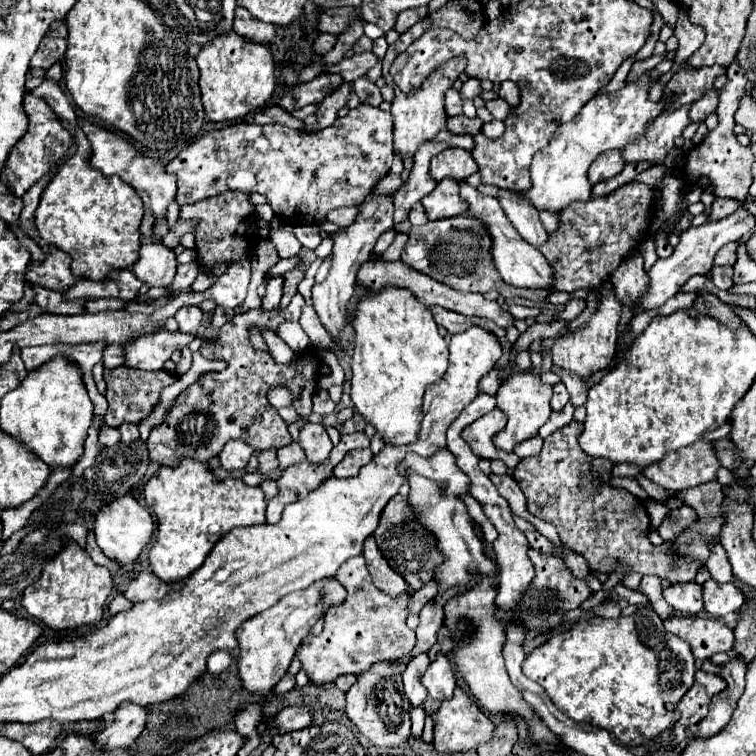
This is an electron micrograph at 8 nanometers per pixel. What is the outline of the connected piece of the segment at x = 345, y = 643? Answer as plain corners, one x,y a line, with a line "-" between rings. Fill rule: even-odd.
362,555
346,561
336,577
348,591
346,603
332,607
324,617
324,631
316,637
308,635
296,651
302,669
306,669
308,679
316,685
336,681
336,677
344,673
358,675
376,661
400,659
414,647
414,631
406,625
408,599
414,593
412,589
402,593
402,597
388,597
376,589

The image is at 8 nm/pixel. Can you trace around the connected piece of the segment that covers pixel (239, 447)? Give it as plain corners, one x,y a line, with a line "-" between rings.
228,441
220,453
220,463
224,469
232,471
232,469
242,469
248,465
248,459
252,457
254,449
250,449
250,445
246,445
244,441

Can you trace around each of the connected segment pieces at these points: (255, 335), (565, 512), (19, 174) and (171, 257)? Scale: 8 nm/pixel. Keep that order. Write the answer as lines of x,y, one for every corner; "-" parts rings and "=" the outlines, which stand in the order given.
252,325
252,327
250,327
250,343
252,343
252,347
258,349
258,351
268,351
268,345
264,343
258,325
=
572,419
568,425
560,427
550,437
544,439
544,447
538,455
520,459
512,477
518,483
518,487
522,489
522,493
526,495
528,511
540,519
554,523
562,545
584,555
588,559
590,567
594,567
594,569
612,573
618,567
630,567
632,571
640,571
642,575
658,575
662,579
668,579
670,583
694,581
694,577
702,565
698,565
698,561
678,561
670,553
670,543
654,547
648,541
650,521
648,521
644,503
640,499
636,499
632,493
628,493
626,489
618,489
618,487
610,485
614,465
610,465
610,461
606,461
602,457
594,459
594,457
586,455
578,445
580,433
582,433
582,421
=
26,95
22,105
24,105
24,111
28,115
28,129
30,131
14,145
14,149
10,151
10,157
6,161
6,169
14,171
10,189
16,197
22,197
46,173
46,169
56,165
56,161
68,151
68,147
72,143
72,135
60,125
58,117
46,105
44,99
34,97
34,95
=
142,237
140,259
132,271
148,287
168,287
176,275
176,253
162,243
162,237

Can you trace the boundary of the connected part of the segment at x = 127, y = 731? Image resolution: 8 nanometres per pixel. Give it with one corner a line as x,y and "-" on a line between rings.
132,703
120,705
114,711
116,721
96,737
98,745
102,745
104,749
132,747
138,735
146,727
146,717
148,717
148,709
142,705
132,705

